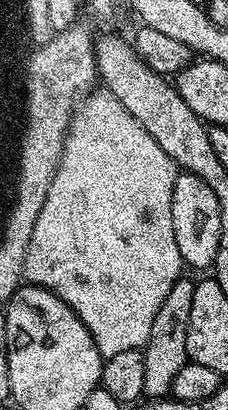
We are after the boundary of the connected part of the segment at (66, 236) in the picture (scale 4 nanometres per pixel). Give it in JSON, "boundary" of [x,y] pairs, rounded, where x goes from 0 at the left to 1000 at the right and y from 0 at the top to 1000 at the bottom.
{"boundary":[[[452,215],[408,217],[404,227],[368,241],[316,280],[316,300],[298,305],[298,329],[281,334],[281,368],[263,383],[263,398],[246,412],[237,439],[219,449],[219,468],[202,468],[202,498],[184,498],[184,517],[167,517],[167,546],[149,546],[149,576],[132,576],[132,605],[114,615],[114,644],[105,646],[105,676],[145,698],[184,698],[202,707],[232,707],[281,739],[377,790],[412,839],[430,849],[443,876],[504,868],[513,859],[570,859],[575,854],[627,854],[640,829],[658,820],[658,800],[675,793],[675,771],[706,746],[711,732],[728,732],[728,712],[798,673],[798,641],[781,595],[763,585],[763,537],[754,534],[754,461],[781,422],[768,395],[693,361],[675,332],[535,263],[522,244]]]}

